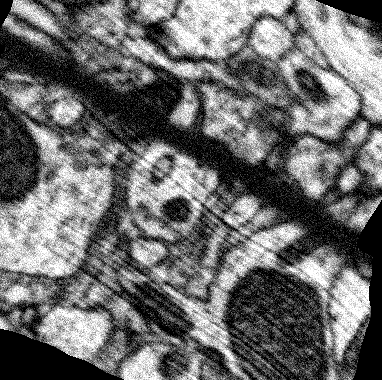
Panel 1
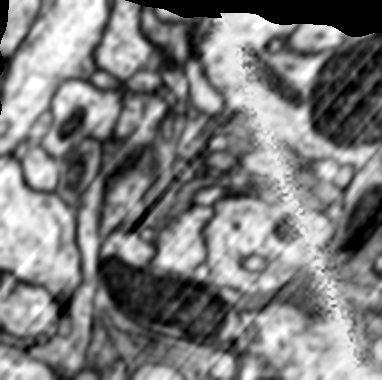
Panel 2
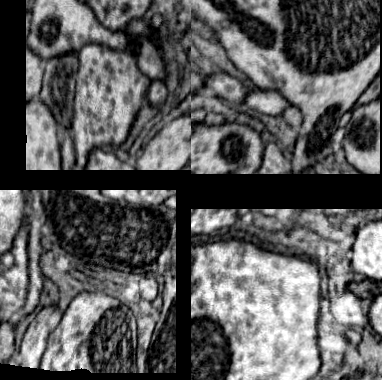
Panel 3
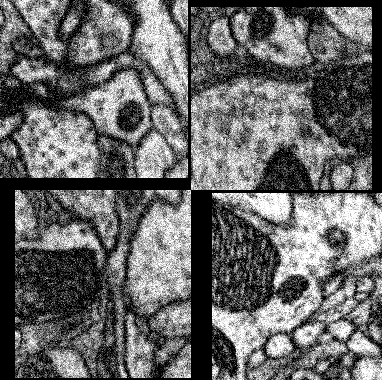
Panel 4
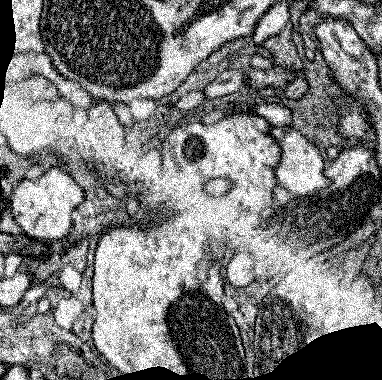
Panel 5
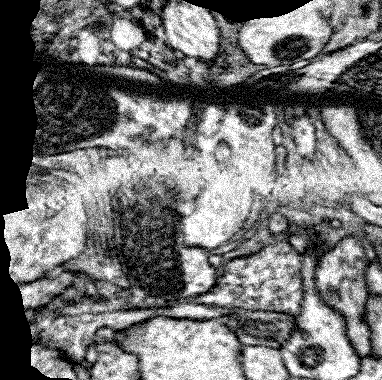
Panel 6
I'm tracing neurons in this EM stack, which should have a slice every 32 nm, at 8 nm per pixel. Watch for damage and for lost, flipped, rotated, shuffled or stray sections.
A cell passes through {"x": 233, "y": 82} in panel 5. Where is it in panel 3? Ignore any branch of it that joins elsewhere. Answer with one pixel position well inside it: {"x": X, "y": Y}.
{"x": 227, "y": 87}

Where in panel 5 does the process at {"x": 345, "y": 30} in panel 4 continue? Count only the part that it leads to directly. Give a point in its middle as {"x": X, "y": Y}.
{"x": 300, "y": 172}

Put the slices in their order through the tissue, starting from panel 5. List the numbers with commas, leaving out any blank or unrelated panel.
5, 2, 1, 6, 3, 4

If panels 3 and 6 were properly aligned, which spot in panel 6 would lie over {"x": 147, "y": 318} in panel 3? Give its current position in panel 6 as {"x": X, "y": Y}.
{"x": 85, "y": 161}

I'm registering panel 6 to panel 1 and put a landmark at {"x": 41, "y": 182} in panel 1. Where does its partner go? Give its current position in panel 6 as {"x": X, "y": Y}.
{"x": 121, "y": 105}

